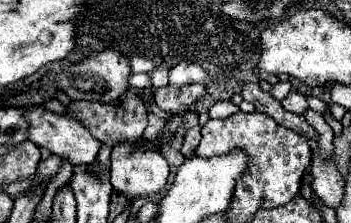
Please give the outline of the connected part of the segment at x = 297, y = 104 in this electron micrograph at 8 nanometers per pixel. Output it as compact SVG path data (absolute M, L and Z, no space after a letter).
M290 91L286 99L282 99L282 107L290 113L296 113L296 115L304 115L304 111L308 109L308 103L306 103L306 97L302 93L296 93L296 91Z

